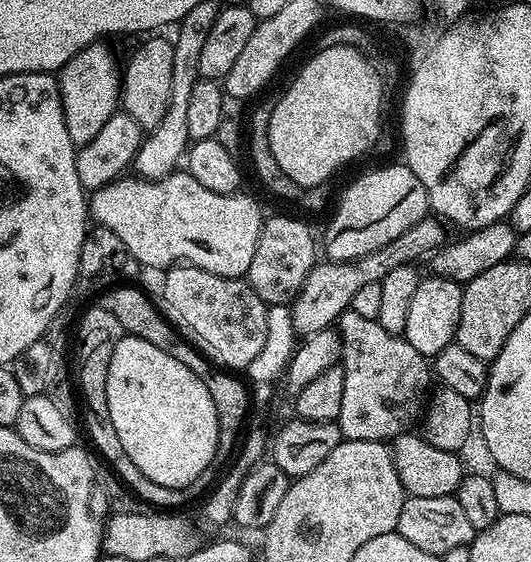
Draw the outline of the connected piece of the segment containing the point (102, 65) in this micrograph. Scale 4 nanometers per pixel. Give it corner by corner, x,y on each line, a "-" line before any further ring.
99,41
88,45
72,61
68,61
57,72
58,91
62,94
64,109
64,125
68,125
68,137
72,137
75,148
88,145
100,128
112,117
120,107
122,94
122,73
120,59
106,48
105,42

